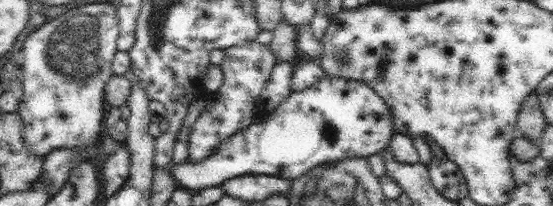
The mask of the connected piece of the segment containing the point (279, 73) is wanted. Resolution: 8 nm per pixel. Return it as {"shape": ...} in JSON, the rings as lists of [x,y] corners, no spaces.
{"shape":[[[279,60],[262,91],[261,97],[267,101],[265,113],[272,112],[292,92],[291,80],[294,63]]]}

